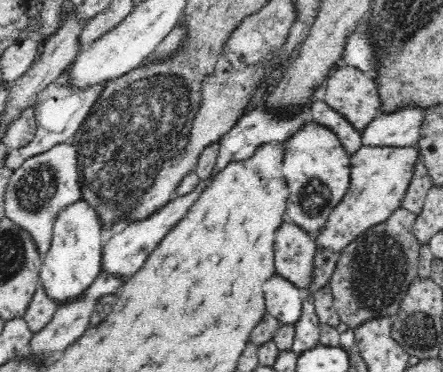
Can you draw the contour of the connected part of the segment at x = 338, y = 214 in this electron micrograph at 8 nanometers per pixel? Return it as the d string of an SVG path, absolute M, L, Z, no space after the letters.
M363 145L351 155L351 186L343 200L331 210L325 226L319 234L313 236L318 248L325 247L331 251L341 252L359 234L385 222L387 218L401 208L401 202L413 172L420 158L417 146L367 146Z

